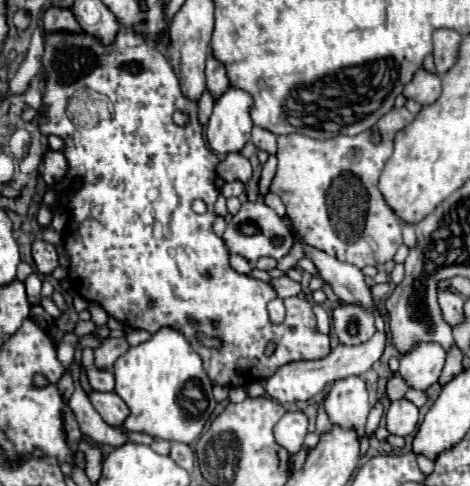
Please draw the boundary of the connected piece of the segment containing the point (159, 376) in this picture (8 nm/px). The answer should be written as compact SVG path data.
M162 327L148 341L130 347L122 357L116 359L114 375L114 393L120 395L130 407L130 417L124 421L128 431L148 433L166 441L192 443L200 437L216 407L216 399L212 395L214 385L204 371L202 357L174 327Z

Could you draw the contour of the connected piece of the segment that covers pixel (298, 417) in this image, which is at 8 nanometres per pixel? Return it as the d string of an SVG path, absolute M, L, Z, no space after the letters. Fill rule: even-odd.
M288 411L276 425L274 425L274 439L278 445L282 445L286 451L296 453L302 447L302 441L306 437L308 419L302 411Z

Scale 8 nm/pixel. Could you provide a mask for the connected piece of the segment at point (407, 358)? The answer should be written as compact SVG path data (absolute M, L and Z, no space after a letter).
M434 341L418 343L410 353L400 357L398 373L414 389L426 391L432 383L438 381L444 367L444 359L446 359L446 351L442 345Z

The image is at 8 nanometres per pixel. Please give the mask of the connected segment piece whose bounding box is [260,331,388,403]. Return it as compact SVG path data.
M384 331L374 333L374 337L366 343L348 347L348 345L338 345L332 349L332 353L324 359L314 359L314 361L294 361L282 365L272 377L262 379L262 387L266 395L278 403L296 403L296 401L310 401L314 395L318 395L326 385L340 377L350 377L350 375L362 375L366 373L376 361L382 359L384 349L386 349L386 339L388 335Z

